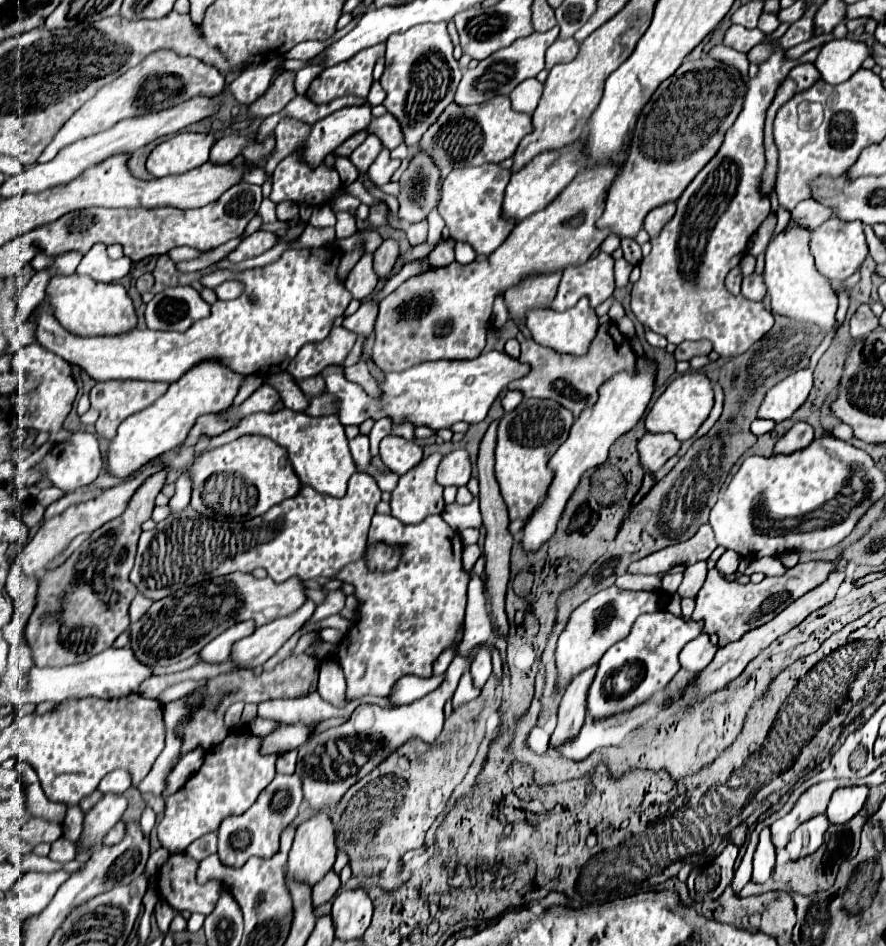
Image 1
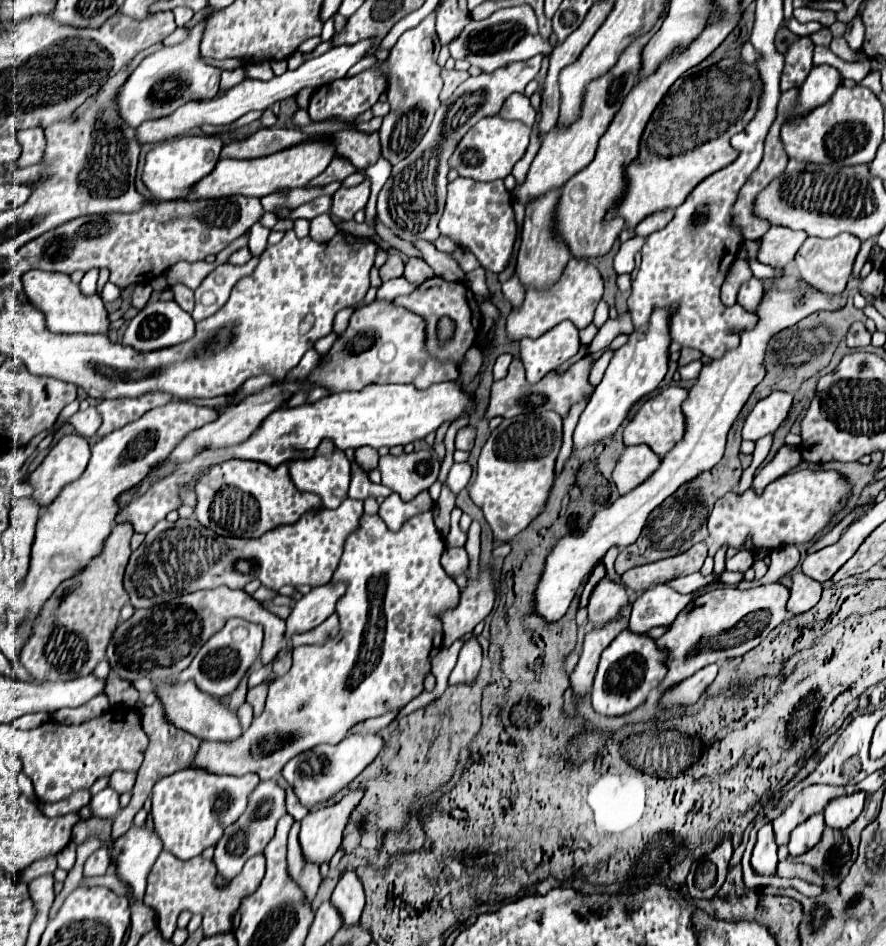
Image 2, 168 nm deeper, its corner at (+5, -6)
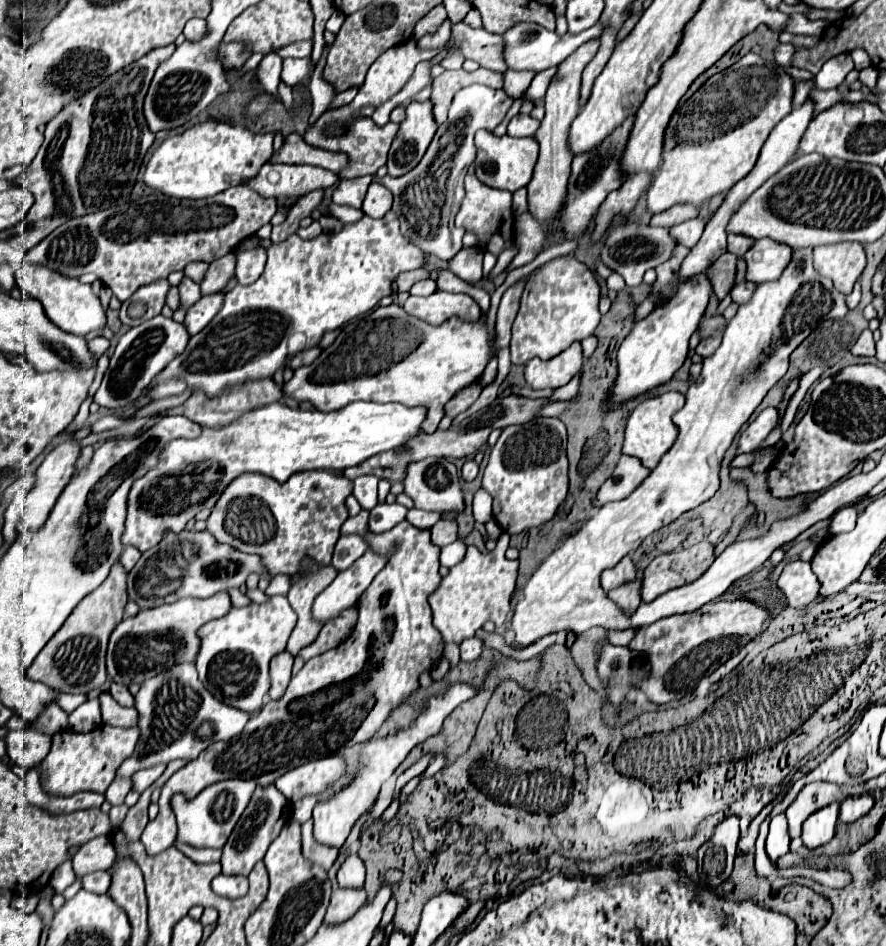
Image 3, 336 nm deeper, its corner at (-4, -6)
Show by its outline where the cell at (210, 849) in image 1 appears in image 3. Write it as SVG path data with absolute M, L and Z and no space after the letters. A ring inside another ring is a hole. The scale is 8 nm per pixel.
M175 841L175 847L181 849L183 853L187 853L193 861L197 863L213 863L219 861L221 851L219 849L193 849L193 847L179 847L179 841Z

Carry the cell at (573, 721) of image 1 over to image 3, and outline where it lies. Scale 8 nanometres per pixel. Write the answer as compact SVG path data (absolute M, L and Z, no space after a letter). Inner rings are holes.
M637 571L637 577L633 581L623 583L617 589L609 591L607 597L615 601L621 609L625 609L625 613L633 613L641 605L641 579L643 571Z

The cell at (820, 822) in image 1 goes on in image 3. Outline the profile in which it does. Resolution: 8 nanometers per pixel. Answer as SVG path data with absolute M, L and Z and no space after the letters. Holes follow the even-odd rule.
M831 803L817 813L809 815L803 823L803 843L809 849L825 845L835 835L835 823L839 817L839 803Z

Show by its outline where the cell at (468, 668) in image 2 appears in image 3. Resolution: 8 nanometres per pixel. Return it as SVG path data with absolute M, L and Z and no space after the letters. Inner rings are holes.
M471 637L471 639L463 639L459 643L459 655L461 655L461 661L475 661L479 655L481 655L481 649L483 649L483 641L479 637Z

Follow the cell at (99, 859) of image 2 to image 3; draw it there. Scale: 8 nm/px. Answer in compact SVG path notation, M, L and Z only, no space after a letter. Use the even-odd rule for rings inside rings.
M95 871L95 873L85 875L81 879L81 883L83 883L83 889L85 891L91 891L91 893L101 895L101 893L107 893L109 883L111 883L111 877L109 877L107 871Z

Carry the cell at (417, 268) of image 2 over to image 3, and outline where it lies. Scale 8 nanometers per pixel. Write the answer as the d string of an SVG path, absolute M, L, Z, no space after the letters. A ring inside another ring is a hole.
M427 279L427 281L419 281L411 287L411 295L431 295L437 291L437 285L433 279Z

